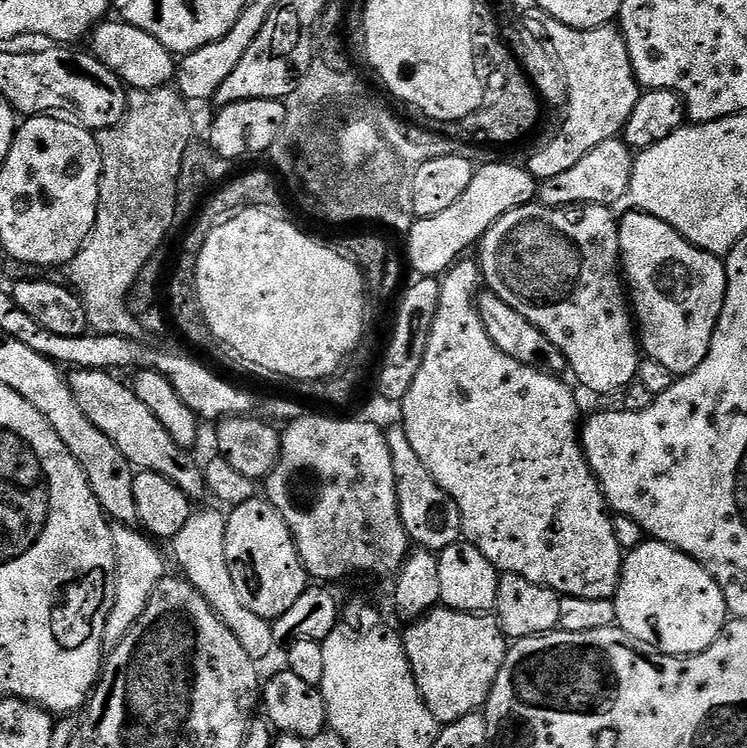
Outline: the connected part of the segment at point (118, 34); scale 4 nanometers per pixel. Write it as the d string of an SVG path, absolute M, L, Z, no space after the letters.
M105 18L90 32L91 55L101 60L129 89L152 90L171 85L176 79L177 57L158 38L130 26L119 18Z

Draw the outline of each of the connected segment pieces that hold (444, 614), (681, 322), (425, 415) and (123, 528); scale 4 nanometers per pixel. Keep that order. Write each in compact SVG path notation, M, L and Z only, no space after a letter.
M437 606L420 619L411 621L405 628L408 629L403 629L402 635L406 658L412 667L414 682L418 682L418 690L436 721L442 726L453 724L458 722L458 718L466 718L466 714L480 712L488 703L494 678L498 678L498 670L502 670L502 662L510 647L495 615L459 612L453 608Z
M626 212L620 221L620 263L630 293L638 343L647 359L666 366L673 377L702 366L726 298L724 260L694 246L666 222L645 212Z
M457 259L456 263L444 273L440 280L440 297L438 298L438 314L434 314L434 322L430 326L428 341L424 347L424 357L420 363L418 374L404 395L404 420L402 427L406 430L406 438L410 438L410 446L414 446L414 454L422 458L422 466L430 470L434 482L458 502L458 510L462 514L463 539L473 544L501 573L518 574L522 578L530 578L530 582L538 582L550 590L560 593L561 597L598 598L612 600L616 594L616 587L620 584L620 571L624 565L626 555L624 549L618 546L618 538L614 534L613 513L604 499L604 492L588 459L584 453L582 443L582 415L580 404L572 393L571 383L563 384L559 375L551 372L540 372L536 368L526 366L522 362L514 362L510 354L502 354L494 342L490 342L490 334L486 334L486 326L482 326L482 318L476 309L477 293L482 288L480 266L475 259Z
M113 523L112 533L116 551L116 601L106 622L104 642L109 649L115 650L120 644L120 639L131 628L137 627L136 619L148 612L148 603L154 599L158 582L164 579L166 569L159 550L155 548L157 545L143 531L127 524Z

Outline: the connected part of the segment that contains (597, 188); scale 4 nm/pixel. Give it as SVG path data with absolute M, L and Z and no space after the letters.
M617 138L602 142L602 146L594 146L578 166L558 174L558 178L543 181L538 188L539 203L559 208L561 206L579 206L582 204L607 204L615 206L618 198L626 194L632 177L633 149Z

